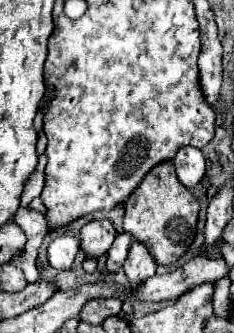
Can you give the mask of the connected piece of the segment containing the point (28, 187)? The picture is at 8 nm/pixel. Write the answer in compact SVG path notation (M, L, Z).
M42 155L40 161L38 161L38 165L36 165L36 169L34 169L34 173L30 175L30 179L24 185L22 199L20 199L20 207L28 207L30 201L40 195L40 191L44 187L44 167L46 167L46 157Z

